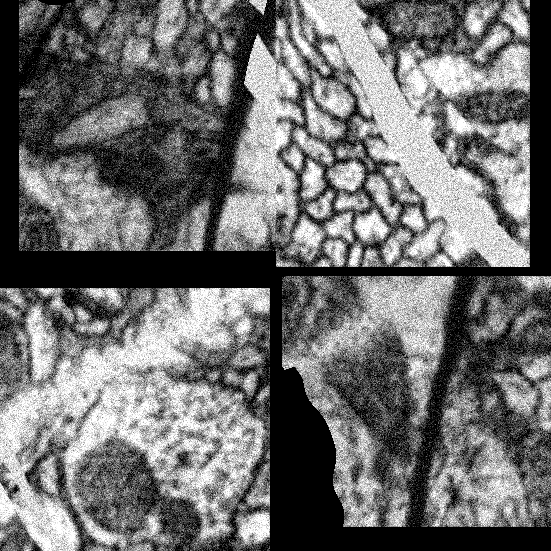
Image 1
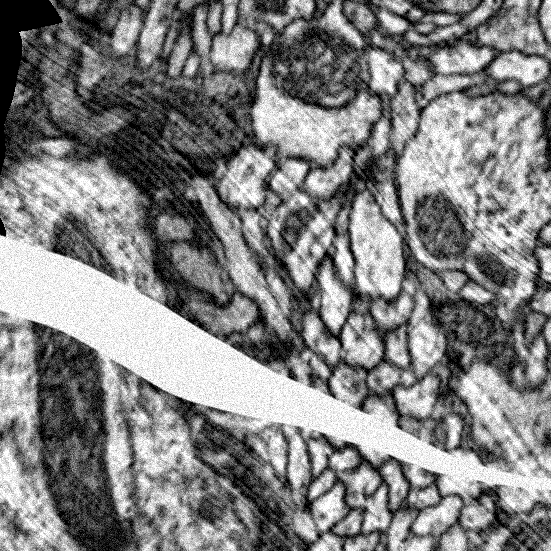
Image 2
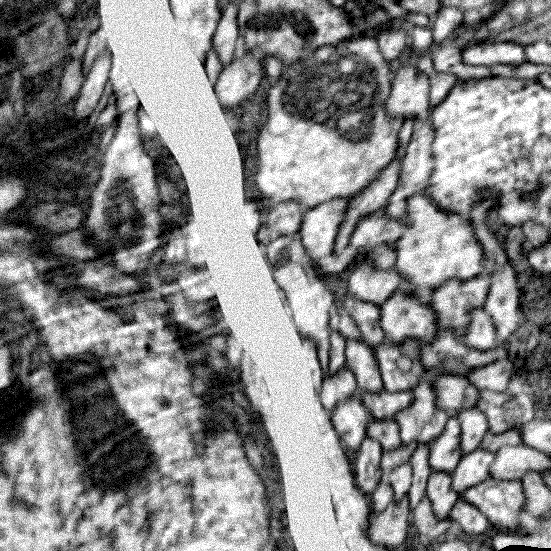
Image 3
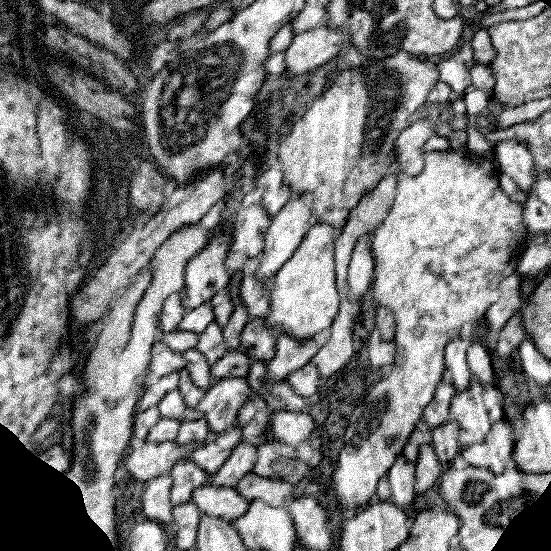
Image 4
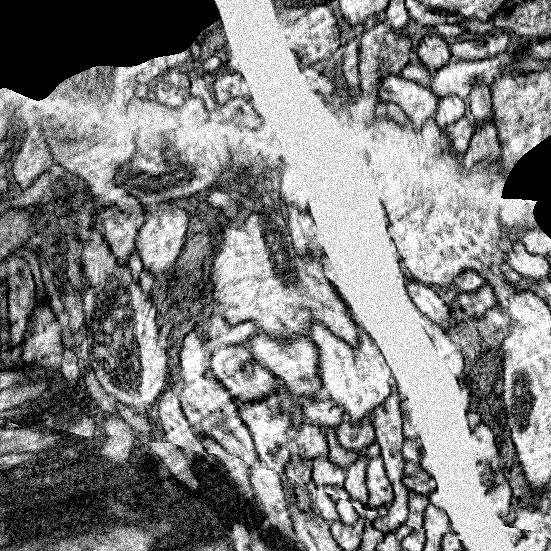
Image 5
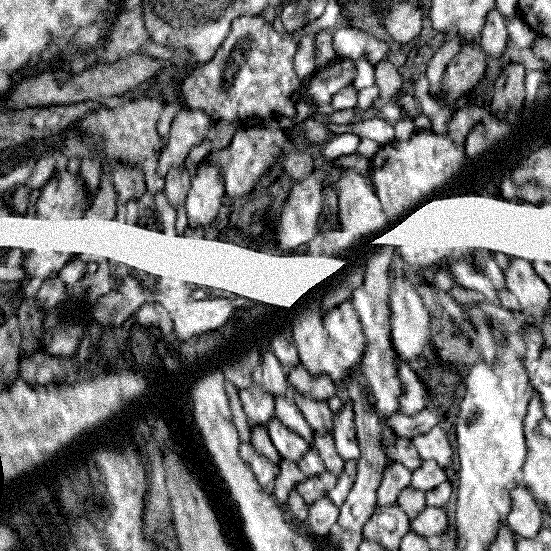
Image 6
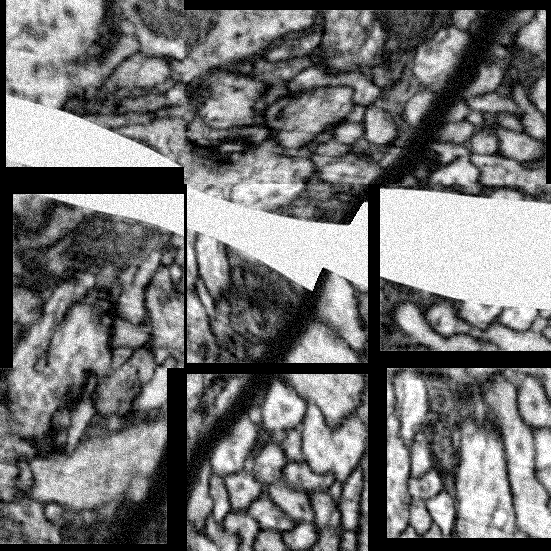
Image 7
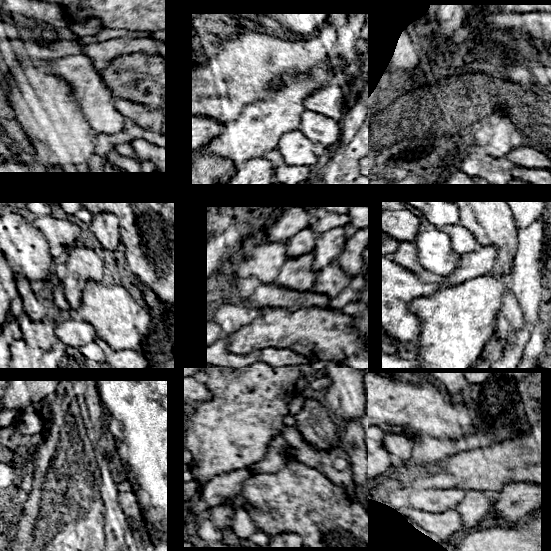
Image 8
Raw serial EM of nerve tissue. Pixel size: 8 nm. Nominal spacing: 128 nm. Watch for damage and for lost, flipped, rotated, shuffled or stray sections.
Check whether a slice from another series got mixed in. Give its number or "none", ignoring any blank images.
none

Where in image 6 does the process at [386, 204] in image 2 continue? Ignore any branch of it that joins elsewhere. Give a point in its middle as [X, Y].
[410, 313]

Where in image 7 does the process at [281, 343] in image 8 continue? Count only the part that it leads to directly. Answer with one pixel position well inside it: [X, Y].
[391, 515]

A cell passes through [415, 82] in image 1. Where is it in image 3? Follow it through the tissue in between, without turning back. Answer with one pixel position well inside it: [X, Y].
[503, 304]

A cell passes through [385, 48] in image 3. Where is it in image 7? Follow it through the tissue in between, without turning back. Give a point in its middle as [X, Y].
[329, 149]

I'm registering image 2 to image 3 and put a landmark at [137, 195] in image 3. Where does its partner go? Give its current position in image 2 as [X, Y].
[195, 160]

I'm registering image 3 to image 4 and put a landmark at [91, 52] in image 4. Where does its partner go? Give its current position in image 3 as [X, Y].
[29, 239]

